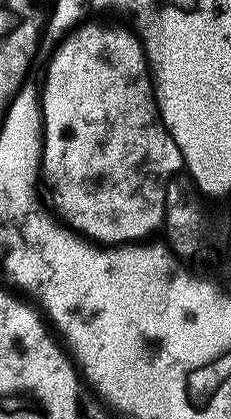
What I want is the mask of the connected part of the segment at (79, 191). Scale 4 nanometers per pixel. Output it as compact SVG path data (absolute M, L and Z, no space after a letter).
M83 24L72 31L50 55L46 66L46 74L42 79L42 94L40 109L44 118L44 156L42 158L42 173L46 178L46 185L52 188L52 197L56 200L55 208L60 211L63 220L78 233L105 247L109 245L123 245L125 243L140 243L157 228L164 224L164 210L170 204L168 184L172 176L179 169L185 168L184 156L180 153L178 143L170 135L168 126L160 118L160 111L156 107L156 95L152 88L152 75L148 68L148 56L144 54L144 45L131 28L118 29L110 25Z

